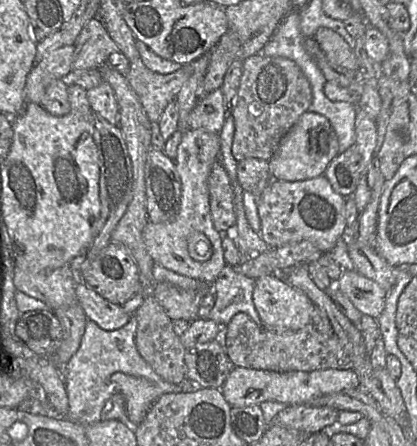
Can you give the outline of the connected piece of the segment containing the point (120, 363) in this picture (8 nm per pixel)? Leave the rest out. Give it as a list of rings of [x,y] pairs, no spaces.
[[[131,314],[129,322],[120,329],[106,331],[96,323],[87,320],[80,346],[72,358],[59,368],[68,396],[68,411],[65,416],[56,415],[52,407],[44,407],[39,399],[32,395],[28,397],[17,409],[23,409],[32,414],[68,419],[82,425],[89,425],[106,420],[120,420],[126,423],[125,399],[117,393],[112,397],[113,384],[109,383],[110,376],[116,372],[141,377],[159,386],[164,394],[193,393],[202,388],[200,385],[175,385],[163,380],[151,366],[141,357],[136,344],[135,335],[137,319]]]

